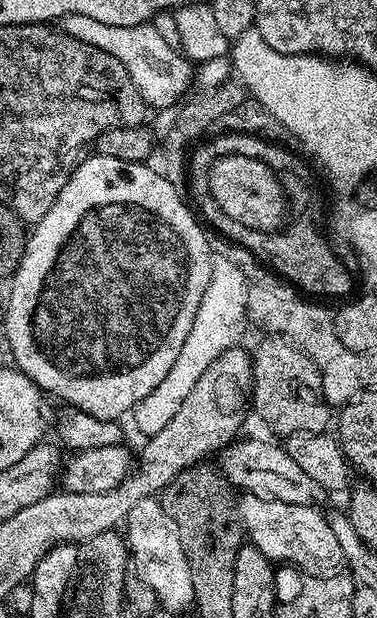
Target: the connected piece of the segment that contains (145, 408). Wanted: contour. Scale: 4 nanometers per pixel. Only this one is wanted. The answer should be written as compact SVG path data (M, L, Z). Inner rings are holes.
M219 253L213 255L207 293L203 293L203 301L199 301L199 309L195 309L191 333L187 333L187 341L183 341L183 349L179 349L175 365L171 365L167 377L163 377L163 381L159 381L159 385L155 385L155 389L151 389L151 393L147 393L147 397L143 397L143 401L139 401L139 405L132 409L131 420L143 436L150 437L166 428L178 412L179 405L186 400L187 393L194 388L195 381L203 376L217 357L240 340L237 338L244 333L247 324L247 293L250 286L250 280L245 280L244 269L235 260Z

